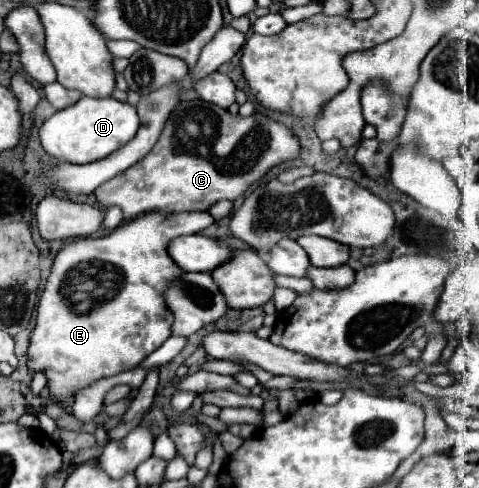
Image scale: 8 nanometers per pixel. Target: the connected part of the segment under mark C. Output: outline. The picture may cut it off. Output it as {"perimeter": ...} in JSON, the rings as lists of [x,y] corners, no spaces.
{"perimeter":[[[200,98],[184,100],[172,110],[156,146],[94,194],[104,208],[118,206],[126,220],[146,212],[208,212],[220,200],[236,200],[274,166],[290,162],[298,154],[298,136],[264,114],[254,112],[242,118]]]}

